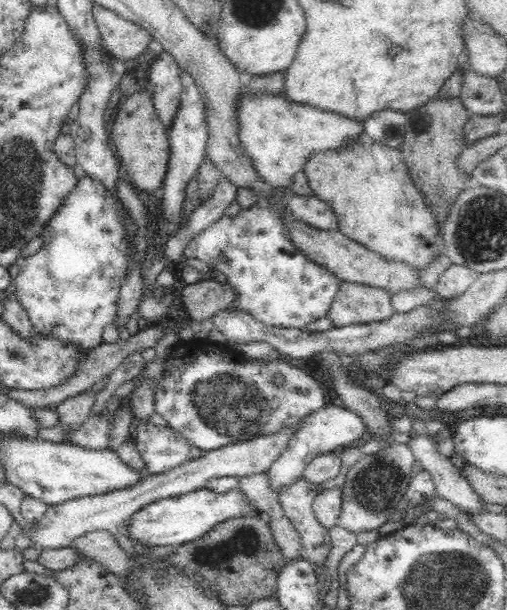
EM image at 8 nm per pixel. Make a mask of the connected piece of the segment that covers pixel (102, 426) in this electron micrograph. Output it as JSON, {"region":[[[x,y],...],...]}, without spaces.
{"region":[[[96,413],[89,416],[79,429],[71,434],[70,443],[82,445],[87,449],[102,450],[110,446],[110,424],[105,415]]]}

